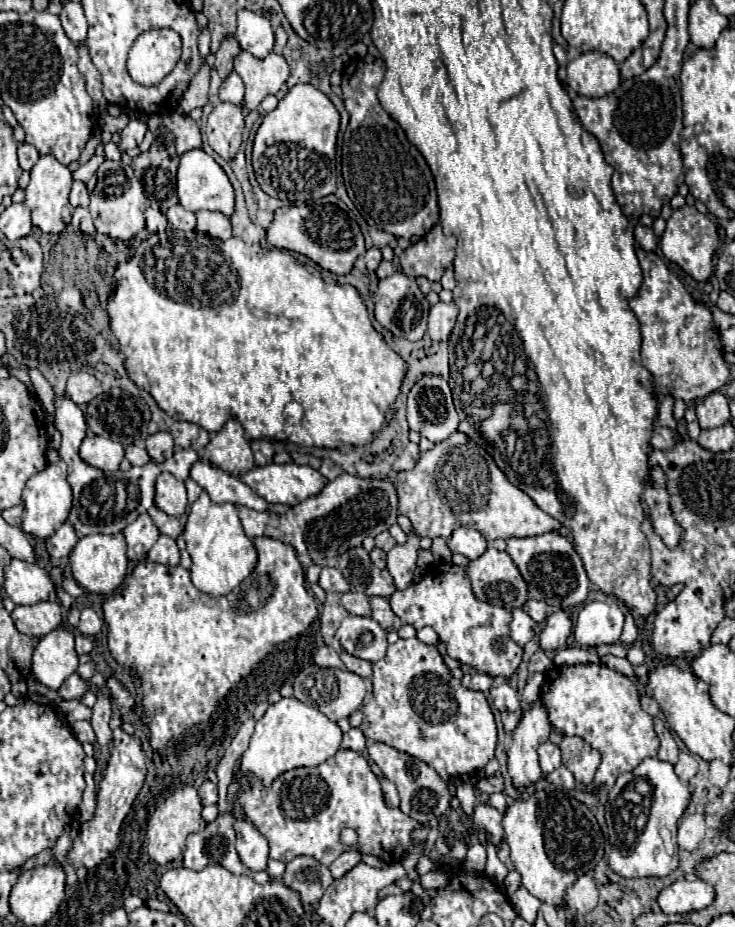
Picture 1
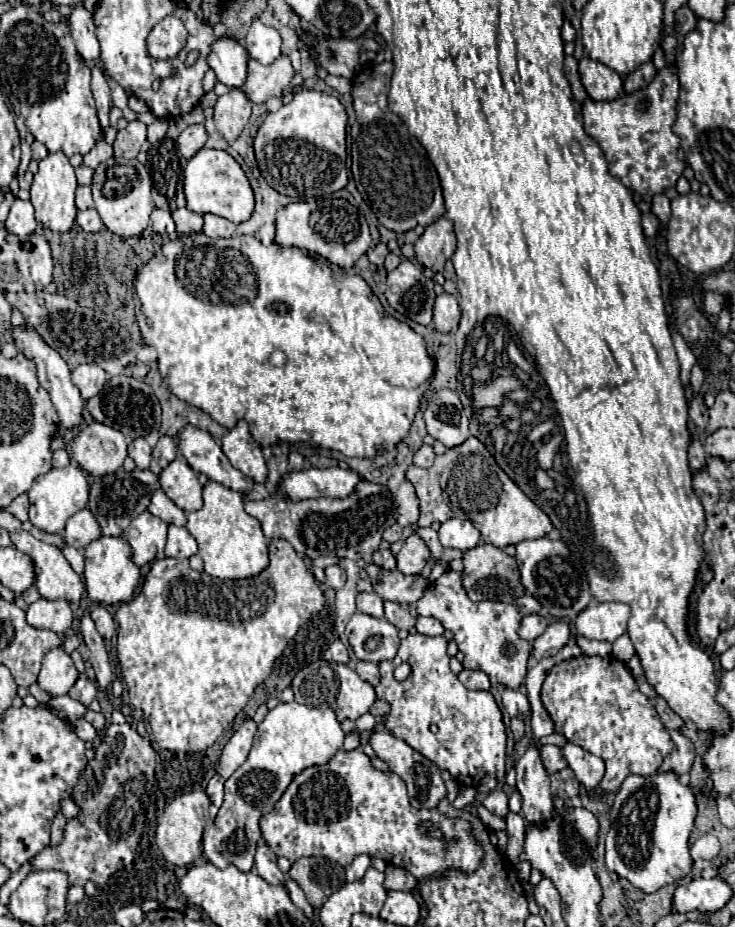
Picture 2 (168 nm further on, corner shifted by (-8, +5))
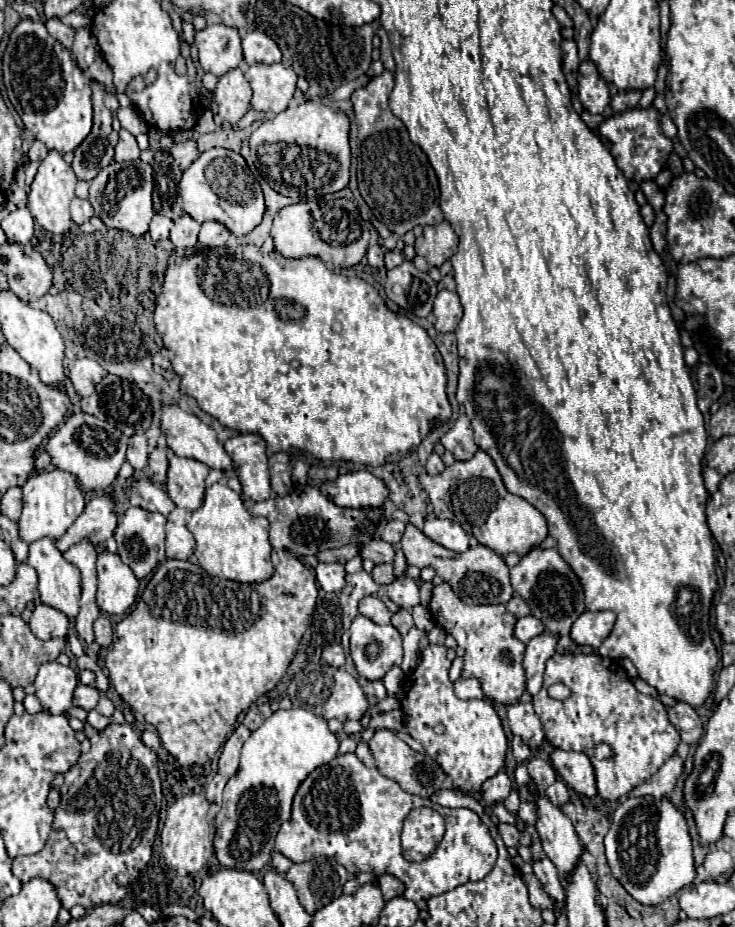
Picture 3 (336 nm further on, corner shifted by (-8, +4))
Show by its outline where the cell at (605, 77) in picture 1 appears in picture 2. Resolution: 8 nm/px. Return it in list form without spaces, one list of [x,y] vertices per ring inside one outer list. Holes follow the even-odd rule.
[[[580,59],[580,77],[592,101],[612,101],[622,93],[622,77],[594,59]]]

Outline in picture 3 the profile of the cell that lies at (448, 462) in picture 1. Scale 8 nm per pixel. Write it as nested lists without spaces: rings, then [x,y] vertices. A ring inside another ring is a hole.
[[[478,450],[470,460],[454,462],[442,474],[430,476],[426,472],[420,472],[418,482],[426,490],[428,504],[438,518],[450,518],[452,506],[454,522],[464,526],[464,530],[472,532],[480,544],[496,550],[500,556],[508,552],[522,556],[548,536],[546,518],[524,498],[506,490],[496,464],[484,450]]]

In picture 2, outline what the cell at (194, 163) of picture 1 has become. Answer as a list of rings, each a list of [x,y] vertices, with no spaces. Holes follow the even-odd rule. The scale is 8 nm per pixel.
[[[200,149],[184,169],[184,195],[186,207],[198,215],[220,215],[232,223],[248,221],[254,213],[254,193],[250,181],[238,161],[226,151],[218,149]]]

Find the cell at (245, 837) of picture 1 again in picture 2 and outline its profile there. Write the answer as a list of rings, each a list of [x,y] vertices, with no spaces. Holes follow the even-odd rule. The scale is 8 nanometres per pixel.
[[[260,843],[258,851],[256,851],[256,871],[264,881],[268,881],[272,885],[286,885],[286,875],[278,869],[276,855],[264,843]]]

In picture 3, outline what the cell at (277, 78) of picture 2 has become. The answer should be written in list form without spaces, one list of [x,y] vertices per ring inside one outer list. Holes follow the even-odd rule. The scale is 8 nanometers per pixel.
[[[254,64],[244,72],[254,96],[252,108],[260,112],[282,112],[296,90],[296,72],[284,64]]]

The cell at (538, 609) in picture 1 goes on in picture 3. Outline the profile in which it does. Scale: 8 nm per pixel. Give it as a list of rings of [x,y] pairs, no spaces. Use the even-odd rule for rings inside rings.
[[[514,594],[506,608],[508,608],[516,618],[520,618],[520,616],[528,616],[528,614],[530,614],[530,606],[524,602],[524,598],[522,598],[520,594]]]

